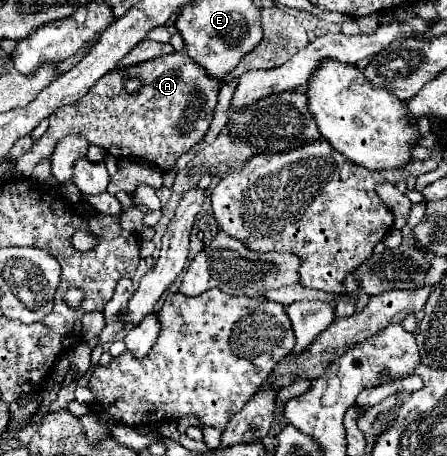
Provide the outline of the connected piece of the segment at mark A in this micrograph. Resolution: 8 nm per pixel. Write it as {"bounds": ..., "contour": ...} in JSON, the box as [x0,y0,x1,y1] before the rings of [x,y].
{"bounds":[16,53,220,177],"contour":[[[172,53],[172,55],[148,59],[140,65],[116,67],[110,73],[106,73],[82,99],[78,99],[72,105],[56,109],[48,117],[48,123],[50,123],[48,131],[32,145],[32,149],[28,153],[24,153],[24,157],[20,157],[20,161],[16,163],[16,173],[20,177],[30,177],[32,169],[40,161],[52,159],[52,153],[54,153],[58,141],[68,135],[80,135],[80,137],[88,139],[90,143],[106,149],[116,159],[120,159],[120,157],[122,159],[142,159],[142,161],[158,165],[160,169],[170,169],[170,167],[174,167],[176,159],[182,153],[190,151],[208,131],[216,101],[218,101],[218,91],[220,91],[220,85],[216,81],[212,81],[212,77],[208,77],[204,73],[204,69],[200,69],[186,53]]]}

